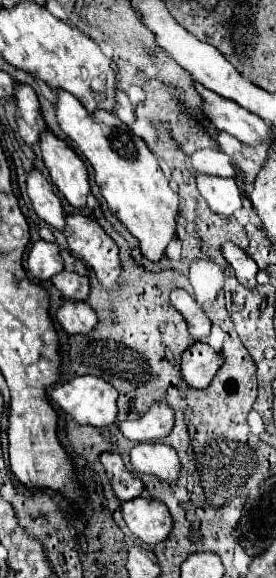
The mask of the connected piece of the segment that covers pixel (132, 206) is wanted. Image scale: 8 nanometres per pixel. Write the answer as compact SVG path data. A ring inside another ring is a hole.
M58 91L58 99L60 99L56 105L58 123L66 133L66 137L72 139L74 147L90 161L94 169L94 181L100 187L100 193L106 199L108 209L138 239L140 251L148 261L152 263L162 261L168 243L176 237L176 217L180 197L166 181L166 175L162 173L158 159L146 147L146 143L134 137L134 133L112 113L104 113L104 119L100 123L70 93Z

